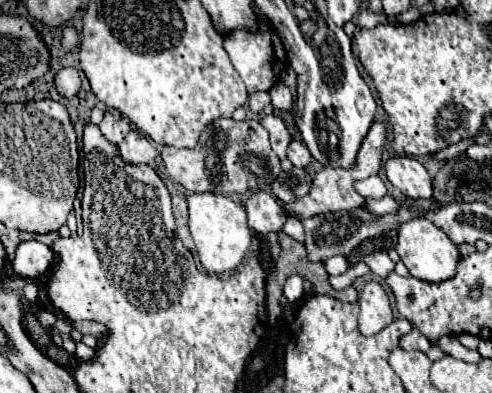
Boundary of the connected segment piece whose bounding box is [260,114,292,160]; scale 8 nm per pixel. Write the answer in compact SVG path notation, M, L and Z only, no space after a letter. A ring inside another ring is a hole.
M272 114L272 116L264 116L260 122L262 122L262 126L270 132L270 144L272 144L272 150L278 154L280 160L284 160L292 136L290 136L288 128L284 126L282 118L278 118L278 116Z

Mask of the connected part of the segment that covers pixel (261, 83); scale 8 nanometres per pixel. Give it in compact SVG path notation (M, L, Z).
M256 8L256 12L260 16L258 32L234 32L224 38L224 48L232 60L232 66L238 70L238 74L244 80L250 94L256 90L270 90L270 86L278 80L278 74L284 68L284 58L286 58L284 46L282 46L280 38L276 36L276 32L272 30L272 26L268 24L266 16L258 8Z

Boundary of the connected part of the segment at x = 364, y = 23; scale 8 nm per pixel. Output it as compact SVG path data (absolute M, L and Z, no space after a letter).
M368 10L360 12L360 16L358 16L358 26L360 28L374 28L376 24L394 24L394 22L384 12L380 12L380 14L372 14Z

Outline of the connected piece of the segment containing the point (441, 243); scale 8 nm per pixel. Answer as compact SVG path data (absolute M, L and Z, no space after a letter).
M416 218L398 228L398 240L396 240L396 252L400 254L400 260L408 268L410 276L426 282L442 282L456 274L456 264L460 260L458 246L448 240L448 234L442 228L436 228L428 218Z

